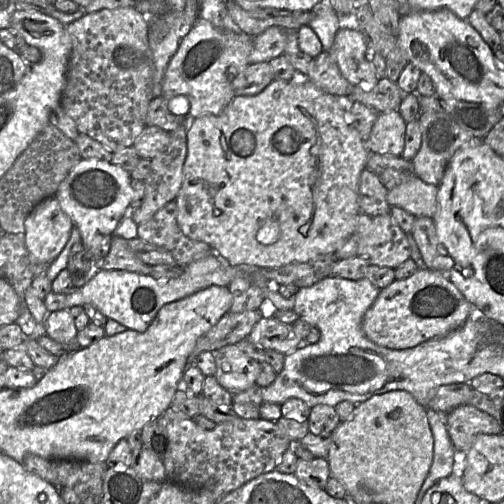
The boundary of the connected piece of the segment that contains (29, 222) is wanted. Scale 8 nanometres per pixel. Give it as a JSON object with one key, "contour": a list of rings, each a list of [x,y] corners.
{"contour":[[[55,196],[37,204],[27,216],[24,231],[25,247],[40,263],[50,264],[67,244],[72,220],[60,207]]]}

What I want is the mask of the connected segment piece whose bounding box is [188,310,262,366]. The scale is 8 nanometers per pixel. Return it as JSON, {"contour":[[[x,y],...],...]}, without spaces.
{"contour":[[[259,310],[241,313],[227,312],[204,335],[202,335],[189,356],[189,365],[194,363],[197,355],[204,351],[216,351],[226,345],[237,344],[247,338],[254,325],[261,319]]]}

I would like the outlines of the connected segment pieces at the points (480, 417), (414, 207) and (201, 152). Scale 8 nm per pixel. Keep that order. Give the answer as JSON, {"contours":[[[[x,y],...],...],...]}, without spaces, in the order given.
{"contours":[[[[459,405],[446,414],[446,426],[453,447],[467,451],[480,434],[501,434],[500,424],[488,413],[471,405]]],[[[416,175],[387,191],[390,207],[400,207],[415,217],[433,218],[437,209],[438,187]]],[[[274,79],[274,80],[273,80],[273,81],[272,81],[272,82],[271,82],[271,83],[270,83],[270,84],[269,84],[269,85],[268,85],[268,86],[267,86],[267,87],[266,87],[266,88],[265,88],[265,89],[264,89],[264,90],[263,90],[263,91],[262,91],[262,92],[260,92],[260,93],[259,93],[259,94],[257,94],[257,95],[253,95],[253,96],[235,96],[235,97],[234,97],[234,98],[233,98],[233,99],[232,99],[232,100],[231,100],[231,102],[230,102],[230,103],[229,103],[229,104],[228,104],[228,105],[227,105],[227,106],[226,106],[226,107],[225,107],[225,109],[224,109],[224,110],[223,110],[223,111],[222,111],[222,112],[221,112],[221,113],[220,113],[220,114],[219,114],[219,115],[206,115],[206,116],[202,116],[202,117],[198,117],[198,118],[196,118],[196,119],[194,119],[194,120],[192,120],[192,121],[191,121],[191,122],[190,122],[190,123],[189,123],[189,124],[188,124],[188,126],[187,126],[187,155],[186,155],[186,159],[185,159],[185,162],[184,162],[184,165],[183,165],[183,179],[182,179],[182,184],[181,184],[181,188],[180,188],[180,190],[179,190],[179,192],[178,192],[178,194],[177,194],[177,196],[176,196],[176,198],[175,198],[175,202],[176,202],[176,203],[177,203],[177,223],[178,223],[178,226],[179,226],[179,228],[180,228],[180,229],[181,229],[181,231],[182,231],[182,232],[183,232],[183,234],[184,234],[184,235],[185,235],[185,236],[187,236],[187,237],[188,237],[188,238],[190,238],[190,239],[193,239],[193,240],[197,240],[197,241],[201,241],[201,242],[204,242],[204,243],[206,243],[206,244],[208,244],[208,245],[209,245],[209,246],[210,246],[210,247],[211,247],[211,248],[212,248],[212,249],[213,249],[213,250],[214,250],[214,252],[215,252],[215,253],[217,253],[217,254],[218,254],[218,255],[220,255],[220,256],[222,256],[222,257],[223,257],[223,258],[225,258],[225,259],[226,259],[226,260],[227,260],[227,261],[228,261],[228,262],[229,262],[229,264],[230,264],[230,265],[232,265],[232,266],[239,266],[239,265],[251,265],[251,266],[256,266],[256,267],[259,267],[259,268],[274,268],[274,267],[281,267],[281,266],[285,266],[285,265],[288,265],[288,264],[291,264],[291,263],[303,263],[303,262],[307,262],[307,261],[309,261],[309,260],[311,260],[311,259],[314,259],[314,258],[316,258],[316,257],[317,257],[317,256],[320,256],[320,255],[324,255],[324,254],[334,254],[334,252],[335,252],[335,251],[336,251],[336,250],[337,250],[337,249],[338,249],[338,248],[339,248],[339,247],[340,247],[340,246],[341,246],[341,245],[342,245],[342,244],[343,244],[343,243],[344,243],[344,242],[345,242],[345,241],[346,241],[346,240],[347,240],[347,239],[348,239],[348,238],[349,238],[349,237],[350,237],[350,236],[351,236],[351,235],[353,235],[353,234],[354,234],[354,233],[355,233],[355,231],[356,231],[356,228],[357,228],[357,218],[358,218],[358,215],[359,215],[359,213],[360,213],[360,207],[359,207],[359,191],[358,191],[358,185],[359,185],[359,178],[360,178],[360,174],[361,174],[361,172],[362,172],[362,171],[363,171],[363,170],[364,170],[364,169],[366,169],[366,163],[367,163],[367,159],[368,159],[368,155],[369,155],[369,150],[368,150],[368,148],[367,148],[367,145],[366,145],[366,142],[364,142],[364,141],[363,141],[363,140],[362,140],[362,139],[361,139],[361,138],[360,138],[360,137],[359,137],[359,136],[358,136],[358,134],[357,134],[357,133],[356,133],[356,132],[355,132],[355,130],[354,130],[354,129],[353,129],[353,128],[352,128],[352,126],[351,126],[351,124],[350,124],[350,123],[349,123],[349,119],[348,119],[348,116],[347,116],[347,114],[346,114],[346,111],[345,111],[345,107],[344,107],[344,105],[343,105],[343,100],[342,100],[342,98],[348,98],[348,97],[338,97],[338,96],[333,96],[333,95],[330,95],[330,94],[328,94],[328,93],[326,93],[326,92],[325,92],[325,91],[323,91],[323,90],[321,90],[321,89],[320,89],[320,88],[319,88],[319,87],[317,87],[317,86],[316,86],[316,85],[315,85],[315,84],[314,84],[314,83],[312,83],[312,82],[311,82],[311,81],[309,81],[309,80],[307,80],[307,79],[296,79],[296,80],[291,80],[291,81],[283,81],[283,80],[275,80],[275,79]]]]}

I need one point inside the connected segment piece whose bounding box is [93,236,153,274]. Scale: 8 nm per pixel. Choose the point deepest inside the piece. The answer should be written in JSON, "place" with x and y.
{"place":[120,257]}

